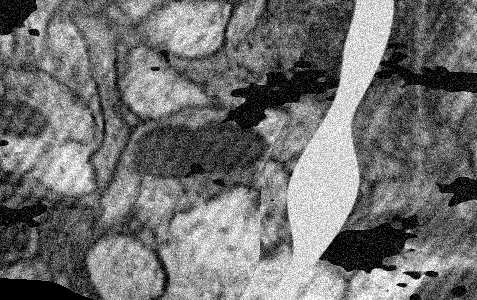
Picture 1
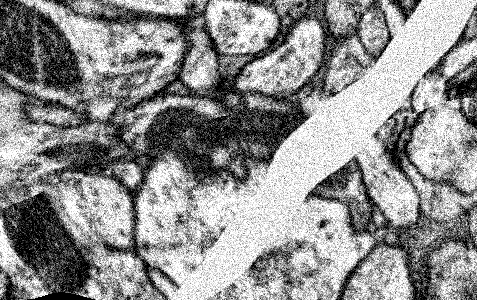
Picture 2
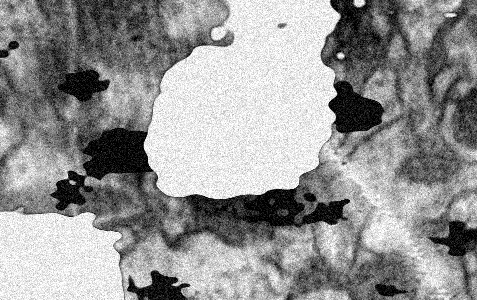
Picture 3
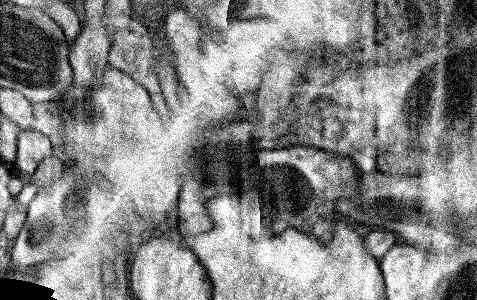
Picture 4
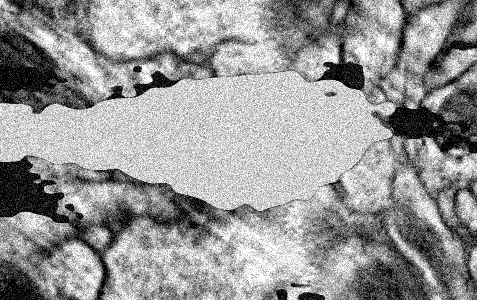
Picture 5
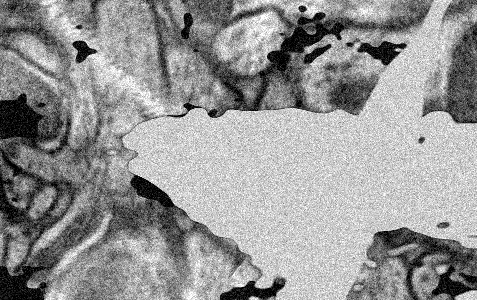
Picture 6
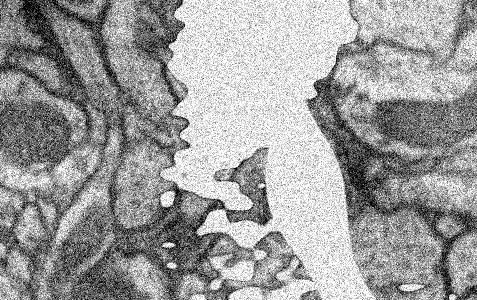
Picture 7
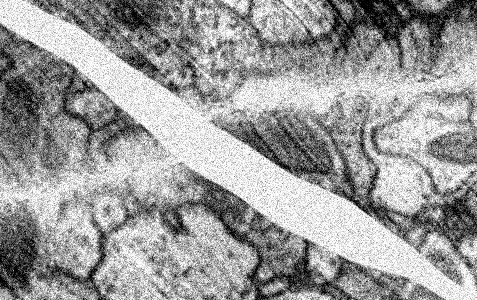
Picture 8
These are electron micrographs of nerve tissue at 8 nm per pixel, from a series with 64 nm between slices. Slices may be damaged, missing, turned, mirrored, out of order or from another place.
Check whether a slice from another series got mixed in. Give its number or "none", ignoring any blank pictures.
none

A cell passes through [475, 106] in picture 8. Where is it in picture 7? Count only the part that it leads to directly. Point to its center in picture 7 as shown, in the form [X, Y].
[22, 121]

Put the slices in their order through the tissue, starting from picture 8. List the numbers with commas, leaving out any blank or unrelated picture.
8, 1, 3, 4, 2, 6, 5, 7

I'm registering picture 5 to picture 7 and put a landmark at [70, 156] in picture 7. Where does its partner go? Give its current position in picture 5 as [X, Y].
[431, 142]

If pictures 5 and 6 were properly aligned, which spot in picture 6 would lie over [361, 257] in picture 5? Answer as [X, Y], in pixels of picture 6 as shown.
[140, 239]

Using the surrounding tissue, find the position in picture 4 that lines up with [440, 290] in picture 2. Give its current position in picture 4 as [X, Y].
[111, 276]

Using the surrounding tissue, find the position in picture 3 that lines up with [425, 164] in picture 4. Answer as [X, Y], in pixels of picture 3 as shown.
[77, 153]

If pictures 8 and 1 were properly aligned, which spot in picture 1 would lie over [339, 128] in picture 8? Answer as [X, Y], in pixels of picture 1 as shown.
[123, 123]

